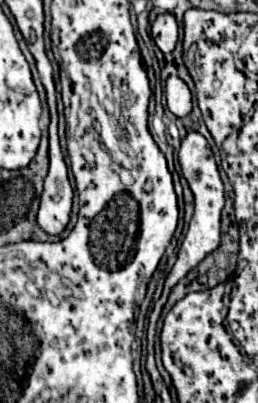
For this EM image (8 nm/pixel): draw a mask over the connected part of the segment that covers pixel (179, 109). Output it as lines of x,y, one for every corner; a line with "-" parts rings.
170,75
168,81
166,81
166,99
168,99
168,109
178,117
184,117
184,115
188,115
192,111
190,89
176,75

